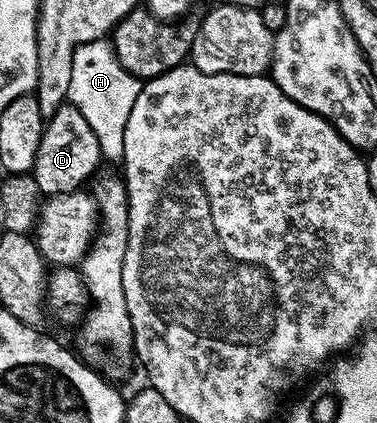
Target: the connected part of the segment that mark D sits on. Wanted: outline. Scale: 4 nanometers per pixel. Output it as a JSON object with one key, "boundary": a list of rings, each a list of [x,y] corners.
{"boundary":[[[63,103],[55,114],[45,120],[45,128],[42,130],[42,141],[39,142],[39,150],[35,156],[31,174],[39,186],[42,197],[58,196],[68,192],[76,192],[81,184],[97,168],[97,163],[102,163],[99,138],[95,138],[95,130],[79,114],[79,110],[71,103]]]}

